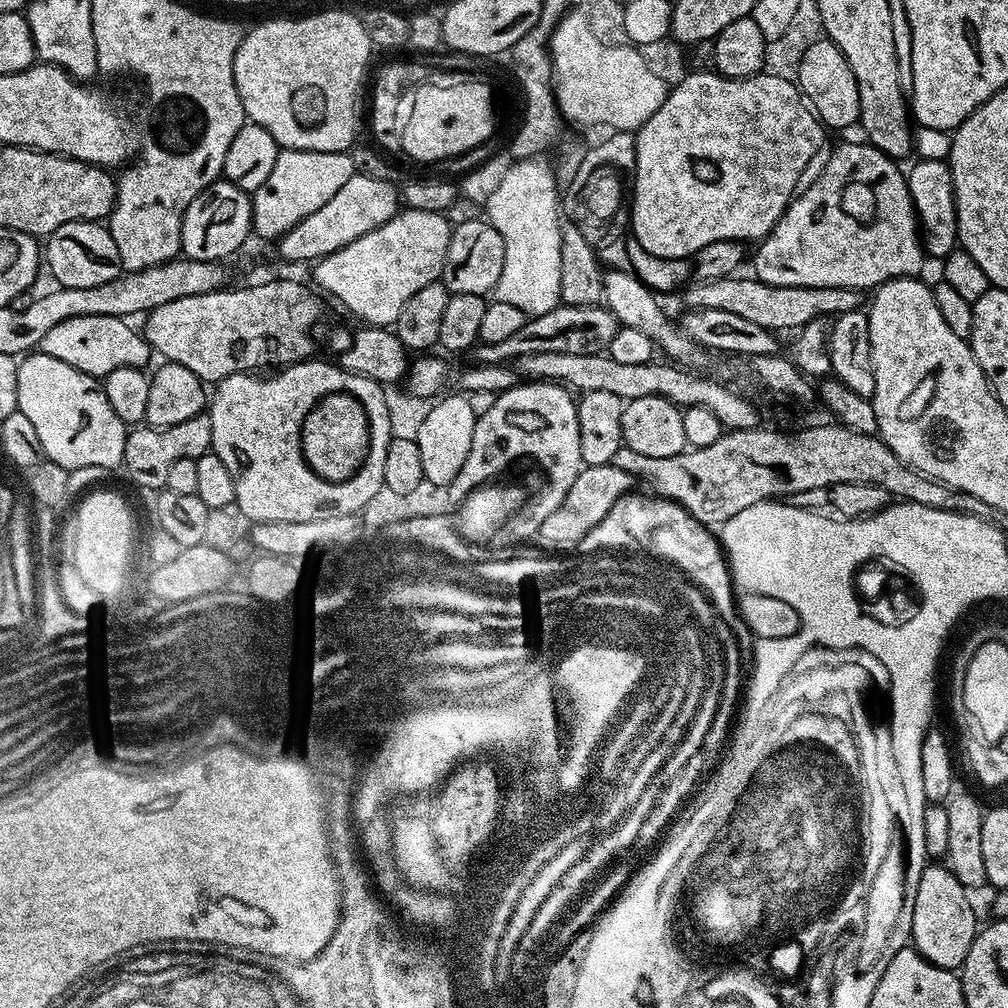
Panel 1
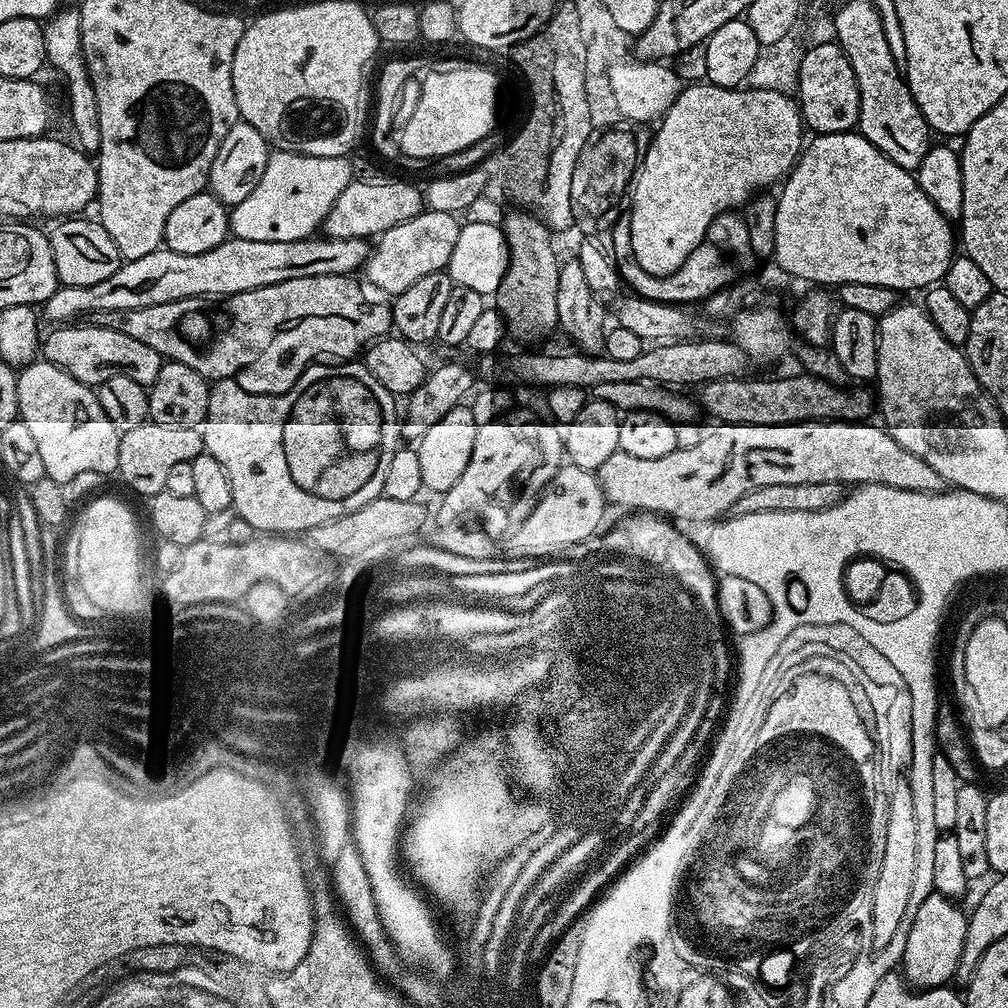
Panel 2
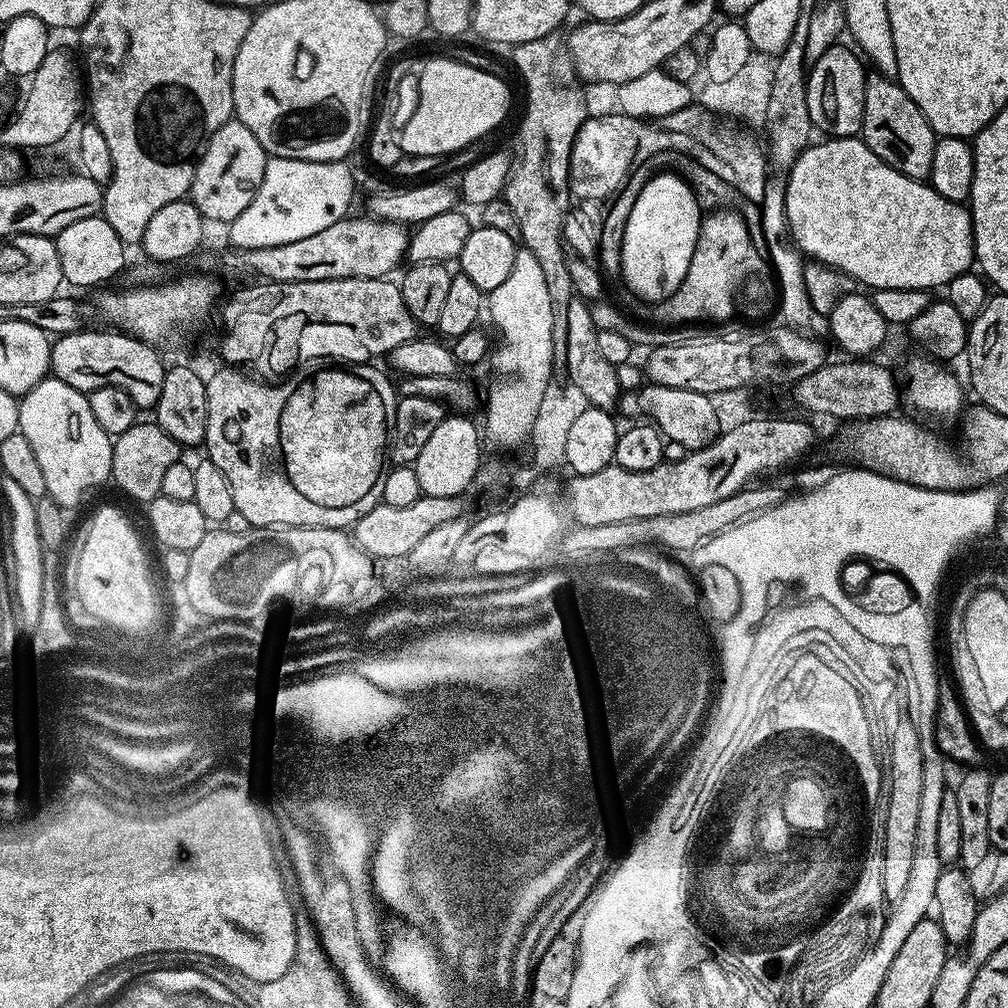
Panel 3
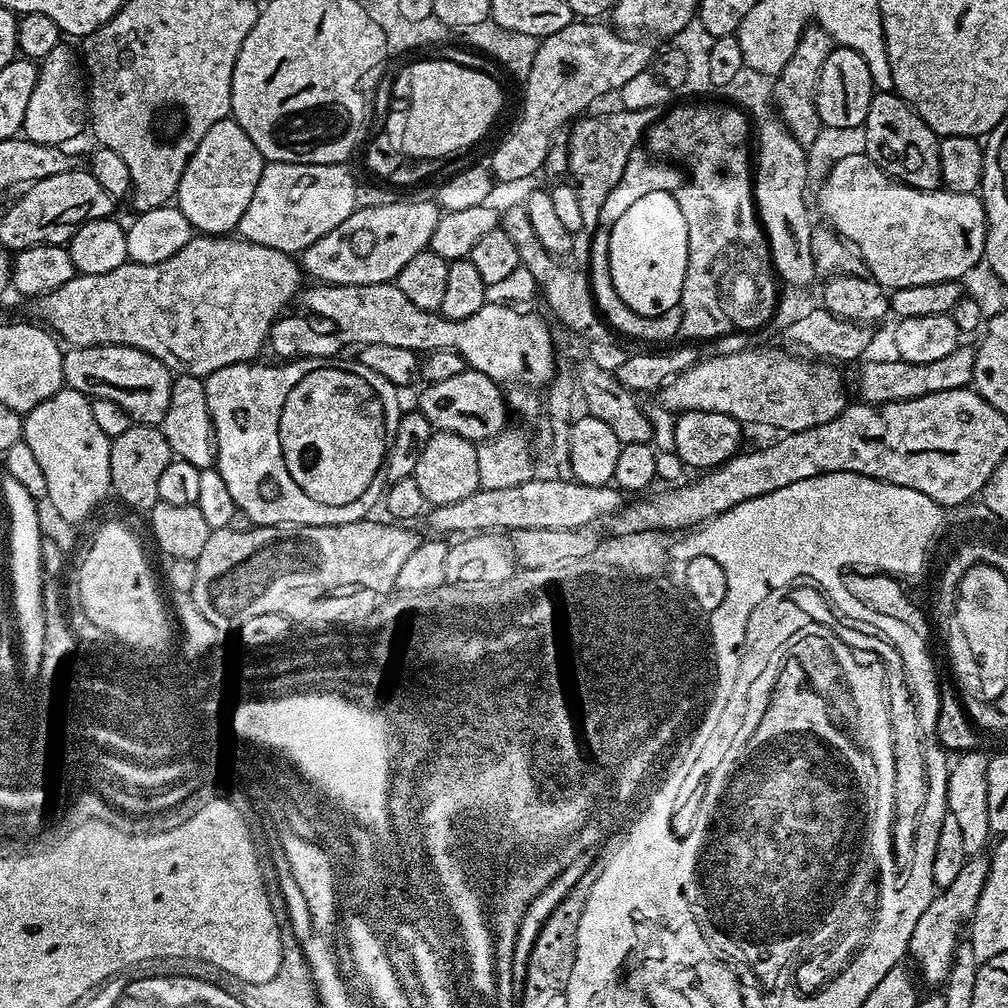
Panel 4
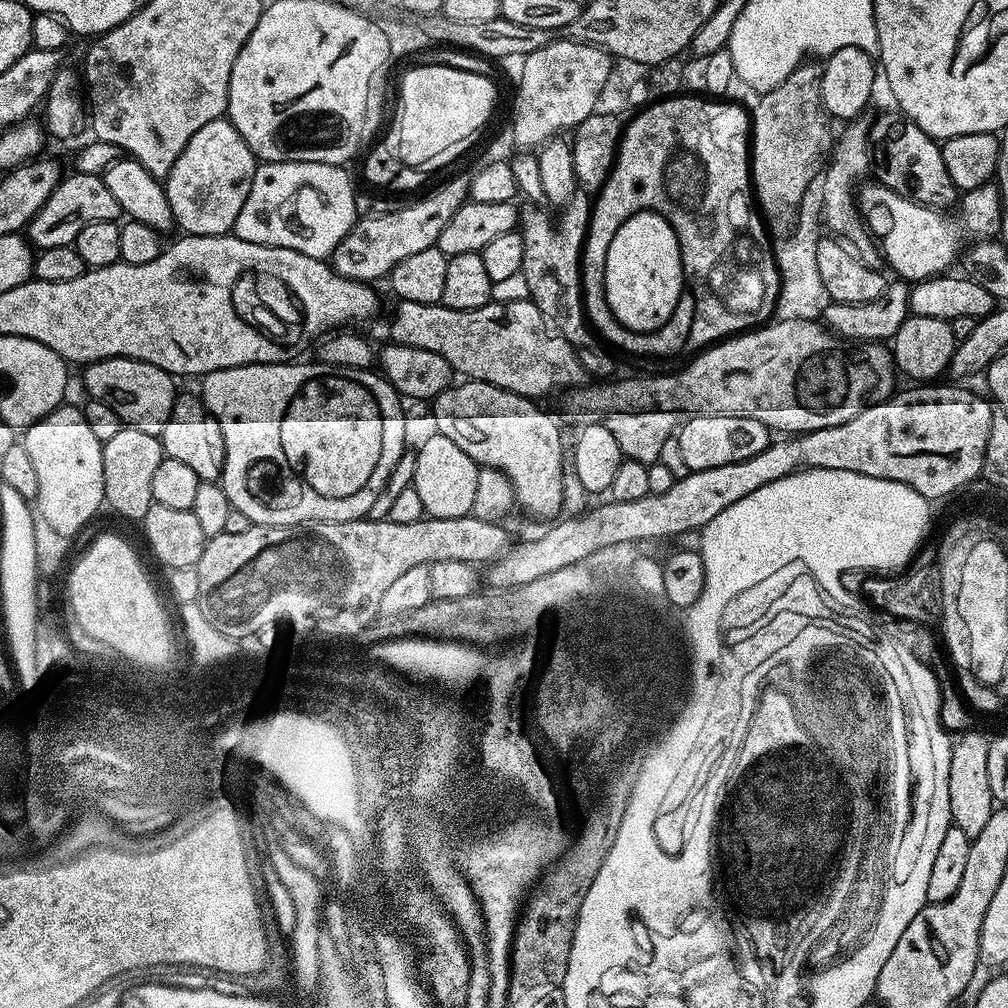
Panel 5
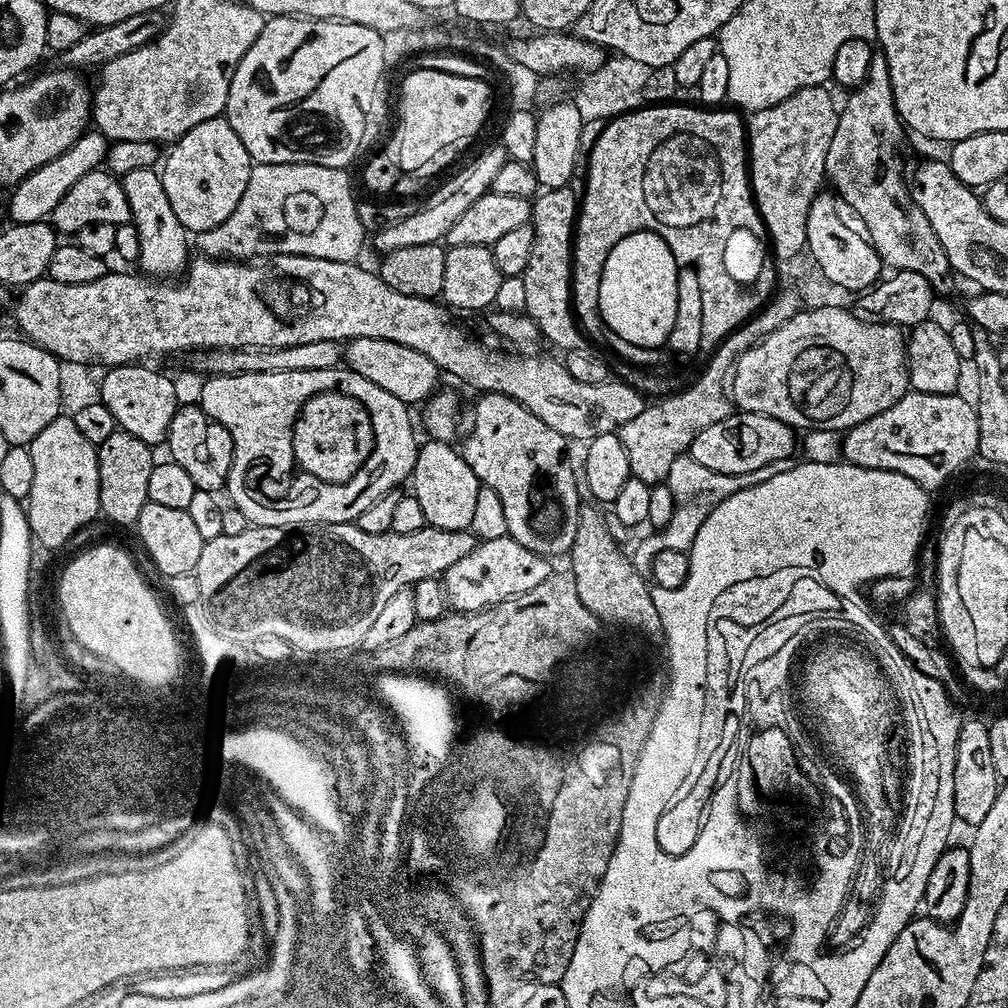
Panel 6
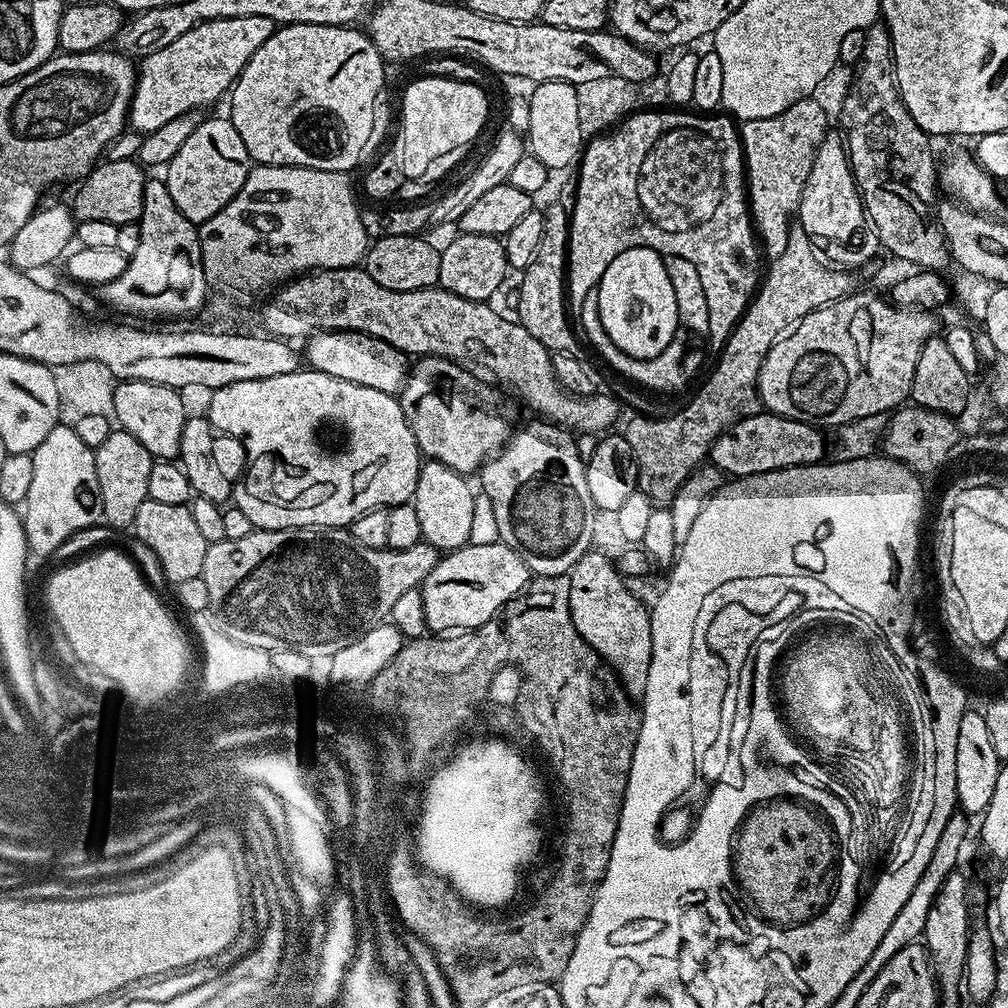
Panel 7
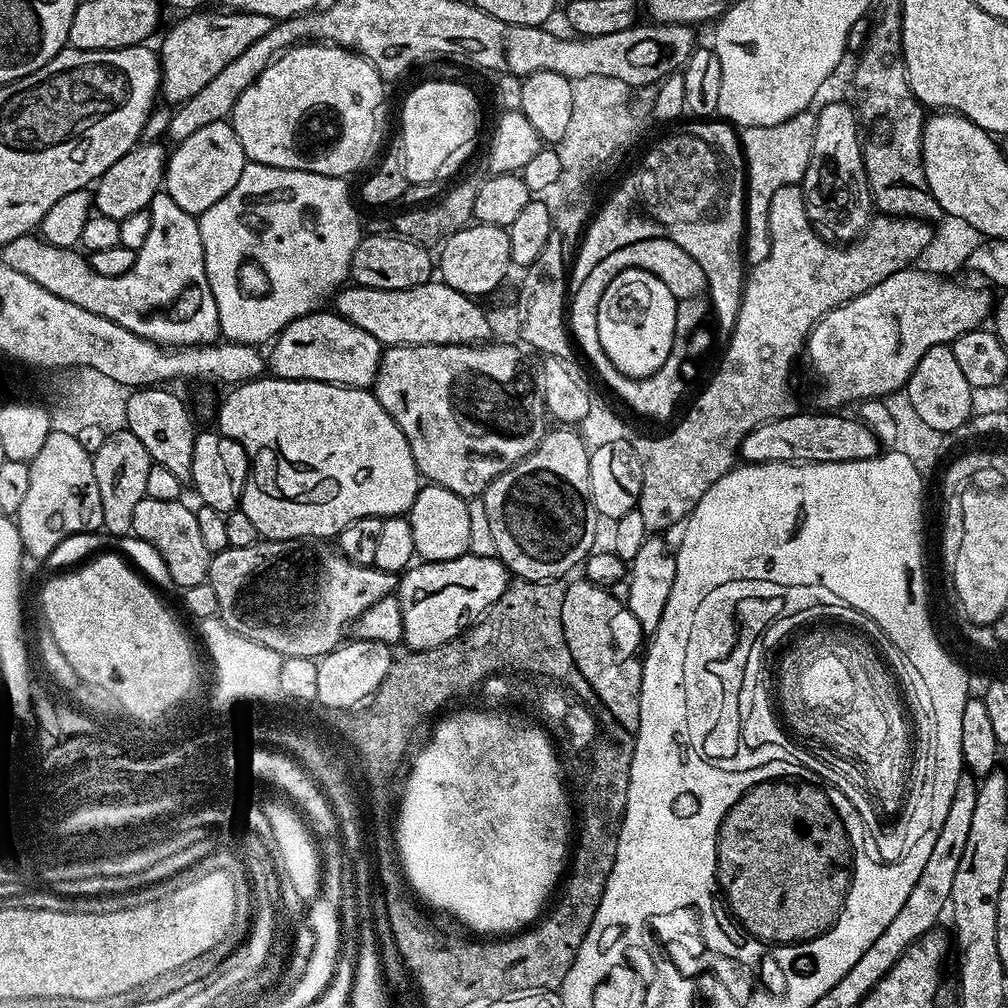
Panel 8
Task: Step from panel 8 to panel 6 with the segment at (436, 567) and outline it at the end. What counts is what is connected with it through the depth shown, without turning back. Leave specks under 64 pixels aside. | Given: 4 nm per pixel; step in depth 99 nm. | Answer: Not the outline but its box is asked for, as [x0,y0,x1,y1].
[444,535,549,613]

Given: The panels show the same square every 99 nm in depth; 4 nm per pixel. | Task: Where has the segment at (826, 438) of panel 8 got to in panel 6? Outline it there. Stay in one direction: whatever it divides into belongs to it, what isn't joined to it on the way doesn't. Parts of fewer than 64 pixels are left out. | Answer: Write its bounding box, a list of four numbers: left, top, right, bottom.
[688,412,798,475]

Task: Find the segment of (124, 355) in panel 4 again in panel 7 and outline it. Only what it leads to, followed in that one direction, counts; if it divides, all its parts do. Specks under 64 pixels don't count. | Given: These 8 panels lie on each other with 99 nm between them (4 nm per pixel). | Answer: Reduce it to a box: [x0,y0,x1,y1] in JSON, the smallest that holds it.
[112,380,186,461]

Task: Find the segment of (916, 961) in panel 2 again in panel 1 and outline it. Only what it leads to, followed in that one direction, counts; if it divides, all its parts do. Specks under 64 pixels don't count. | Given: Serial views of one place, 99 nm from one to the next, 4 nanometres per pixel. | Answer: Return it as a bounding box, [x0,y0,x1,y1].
[911,862,978,970]

